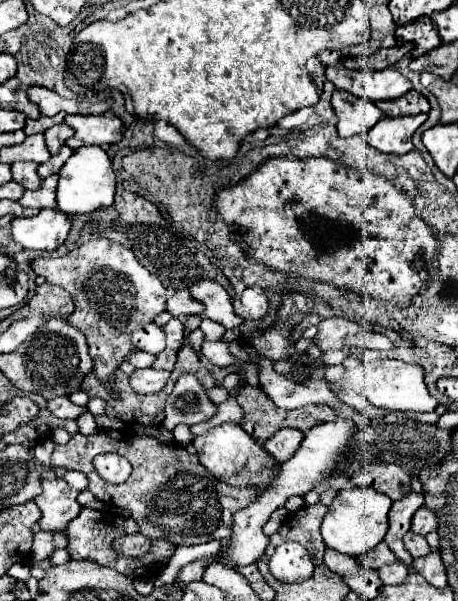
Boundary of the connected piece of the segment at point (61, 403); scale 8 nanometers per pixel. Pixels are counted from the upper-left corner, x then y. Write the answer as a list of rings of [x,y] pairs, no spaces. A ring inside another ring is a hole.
[[[58,396],[58,398],[50,400],[50,402],[48,402],[48,410],[50,410],[54,416],[58,416],[58,418],[72,418],[72,420],[76,420],[76,418],[84,412],[84,408],[72,404],[68,396]]]

